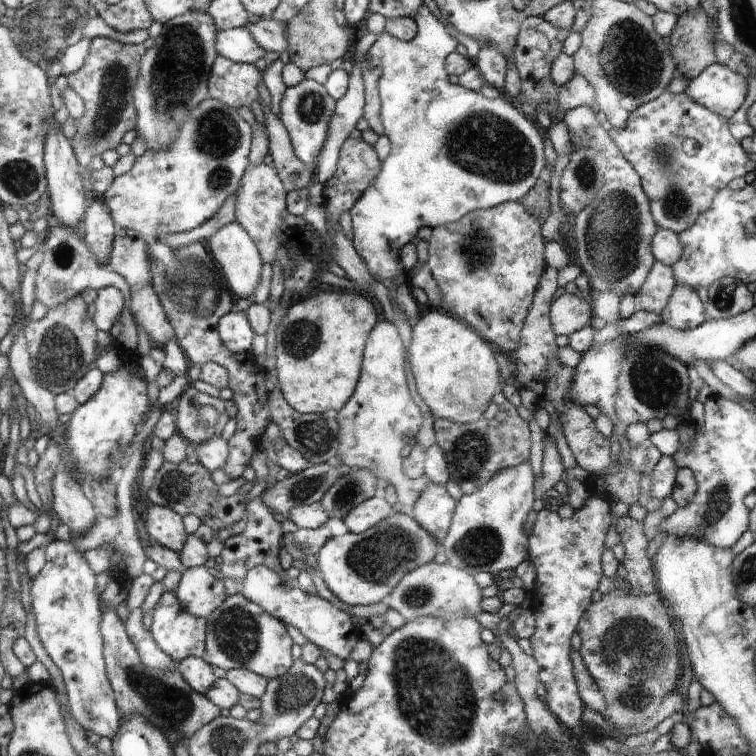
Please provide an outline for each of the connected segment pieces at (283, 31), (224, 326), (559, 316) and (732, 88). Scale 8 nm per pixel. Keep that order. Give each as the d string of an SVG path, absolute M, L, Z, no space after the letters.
M264 18L254 22L248 22L246 30L254 38L254 42L267 52L281 53L288 48L288 27L287 24L276 22L272 18Z
M232 311L232 314L227 314L219 321L218 327L219 337L228 350L233 353L250 351L255 331L252 330L244 311Z
M564 293L552 301L549 310L549 318L556 335L570 336L584 326L590 325L590 319L594 316L591 304L576 294Z
M716 62L692 79L684 92L708 110L730 118L742 106L746 90L748 82L736 73L734 67Z

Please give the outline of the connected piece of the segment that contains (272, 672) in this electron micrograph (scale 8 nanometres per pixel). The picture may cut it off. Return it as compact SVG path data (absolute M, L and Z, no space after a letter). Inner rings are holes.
M236 593L227 598L222 605L206 617L206 653L204 660L211 666L224 670L246 669L267 680L280 678L291 670L292 638L286 626L263 607Z

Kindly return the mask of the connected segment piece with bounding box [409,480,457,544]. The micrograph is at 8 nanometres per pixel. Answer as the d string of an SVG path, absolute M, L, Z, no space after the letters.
M428 480L428 488L418 496L409 512L428 534L432 534L432 538L436 538L436 542L442 544L450 528L456 503L456 499L446 490L446 485L440 486Z

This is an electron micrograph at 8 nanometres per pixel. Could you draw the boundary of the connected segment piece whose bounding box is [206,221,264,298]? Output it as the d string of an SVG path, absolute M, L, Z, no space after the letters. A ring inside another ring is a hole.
M236 221L230 222L218 230L218 234L210 236L210 240L206 243L209 249L212 250L213 257L216 262L220 263L221 271L224 273L225 281L228 286L232 287L232 292L238 298L253 297L255 289L258 287L262 277L262 266L264 263L261 260L256 244L248 233Z

